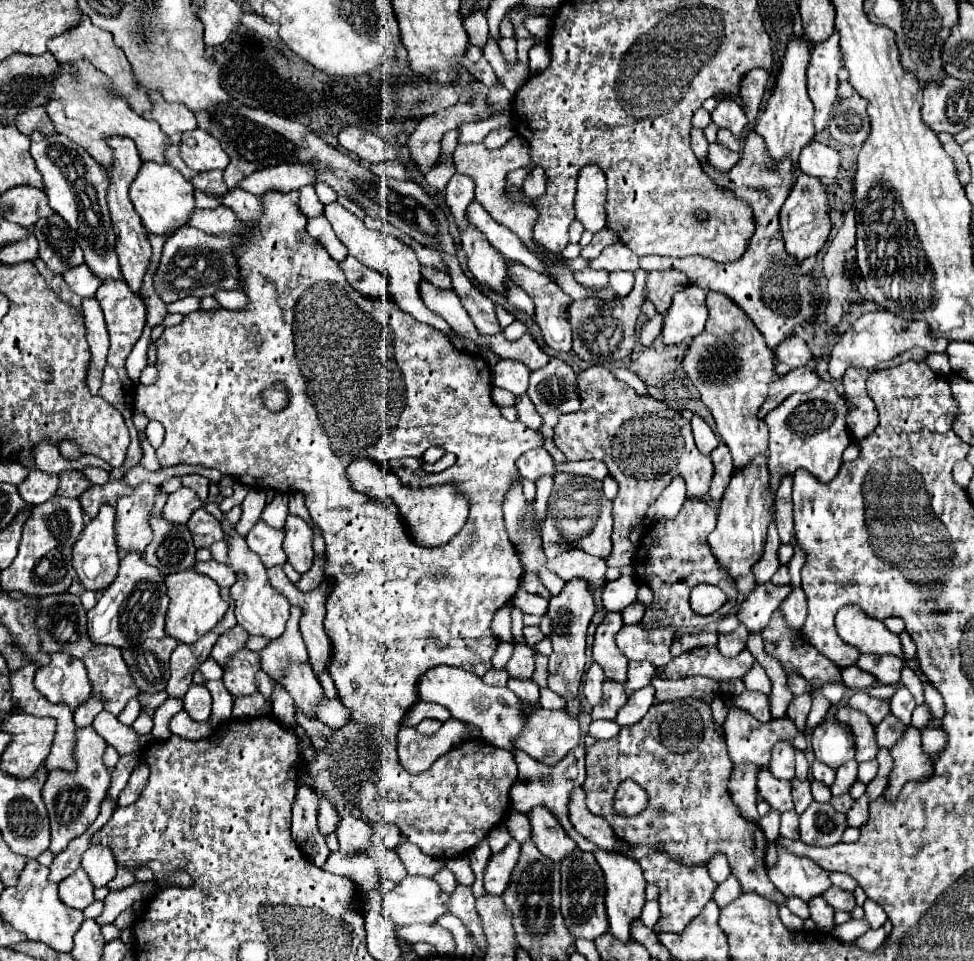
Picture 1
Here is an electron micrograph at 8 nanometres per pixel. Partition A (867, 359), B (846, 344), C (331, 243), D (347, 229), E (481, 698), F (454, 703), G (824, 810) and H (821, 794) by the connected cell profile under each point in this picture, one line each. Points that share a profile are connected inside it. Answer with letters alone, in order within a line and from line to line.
A B
C
D
E F
G
H

